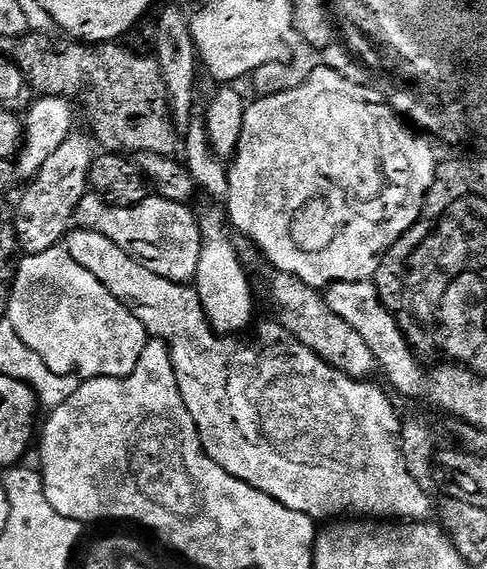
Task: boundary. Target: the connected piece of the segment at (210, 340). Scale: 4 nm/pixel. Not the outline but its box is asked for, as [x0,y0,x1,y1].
[63,228,430,523]

